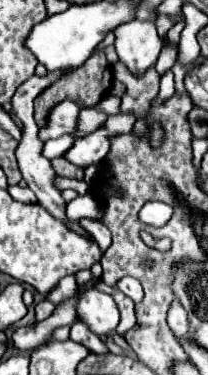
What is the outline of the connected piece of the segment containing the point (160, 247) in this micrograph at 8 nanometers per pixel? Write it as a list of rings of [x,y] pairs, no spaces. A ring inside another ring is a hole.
[[[143,233],[143,237],[145,237],[145,245],[147,247],[151,247],[151,249],[157,249],[157,251],[161,251],[161,253],[165,253],[165,251],[169,251],[171,249],[171,239],[153,239],[151,235],[147,235],[147,233]]]

